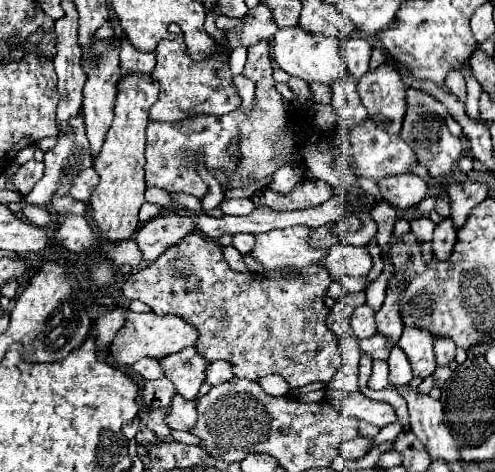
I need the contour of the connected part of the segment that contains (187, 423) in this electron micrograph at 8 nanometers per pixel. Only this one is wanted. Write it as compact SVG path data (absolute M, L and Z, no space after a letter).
M175 396L171 402L171 414L167 418L169 426L175 430L191 430L197 424L197 406L181 396Z

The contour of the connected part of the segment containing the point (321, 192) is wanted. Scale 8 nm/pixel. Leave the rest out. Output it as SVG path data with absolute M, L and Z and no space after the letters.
M303 180L299 182L293 192L289 196L279 196L277 192L265 188L253 194L253 202L257 206L267 204L273 206L275 210L305 210L311 206L321 206L323 202L327 202L331 198L333 190L327 182L323 180Z

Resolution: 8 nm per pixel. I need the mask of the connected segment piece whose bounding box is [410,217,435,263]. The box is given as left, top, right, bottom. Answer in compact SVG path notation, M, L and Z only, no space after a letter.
M428 217L414 219L410 222L411 232L421 239L421 248L424 259L427 263L432 257L432 235L435 228L435 223Z

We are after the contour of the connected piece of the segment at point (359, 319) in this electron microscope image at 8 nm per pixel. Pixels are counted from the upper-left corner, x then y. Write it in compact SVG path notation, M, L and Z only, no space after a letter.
M367 304L359 306L359 308L353 312L349 326L353 328L353 332L355 332L357 338L369 338L369 336L373 336L373 334L377 332L375 310L373 310L371 306L367 306Z

